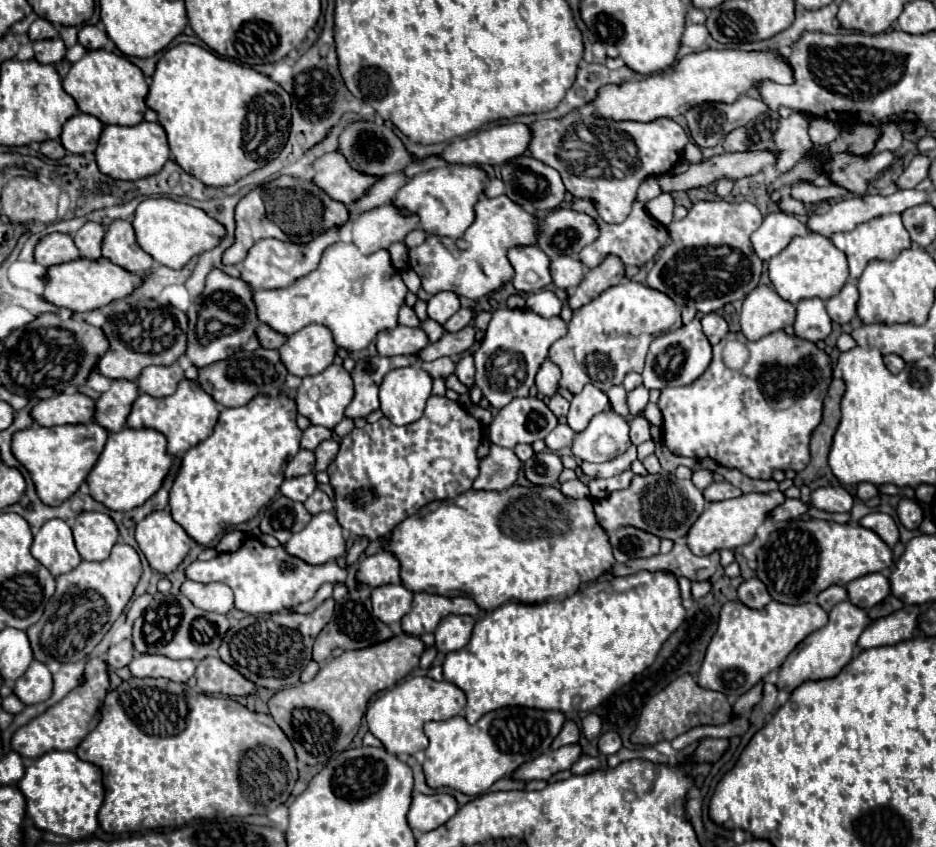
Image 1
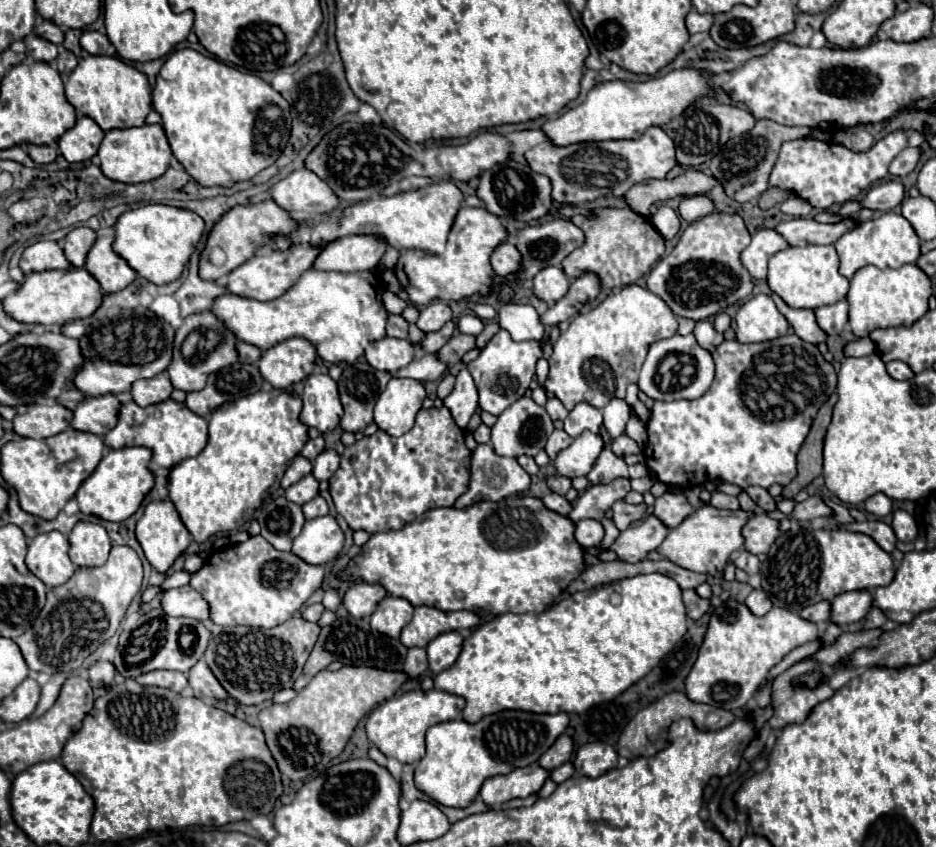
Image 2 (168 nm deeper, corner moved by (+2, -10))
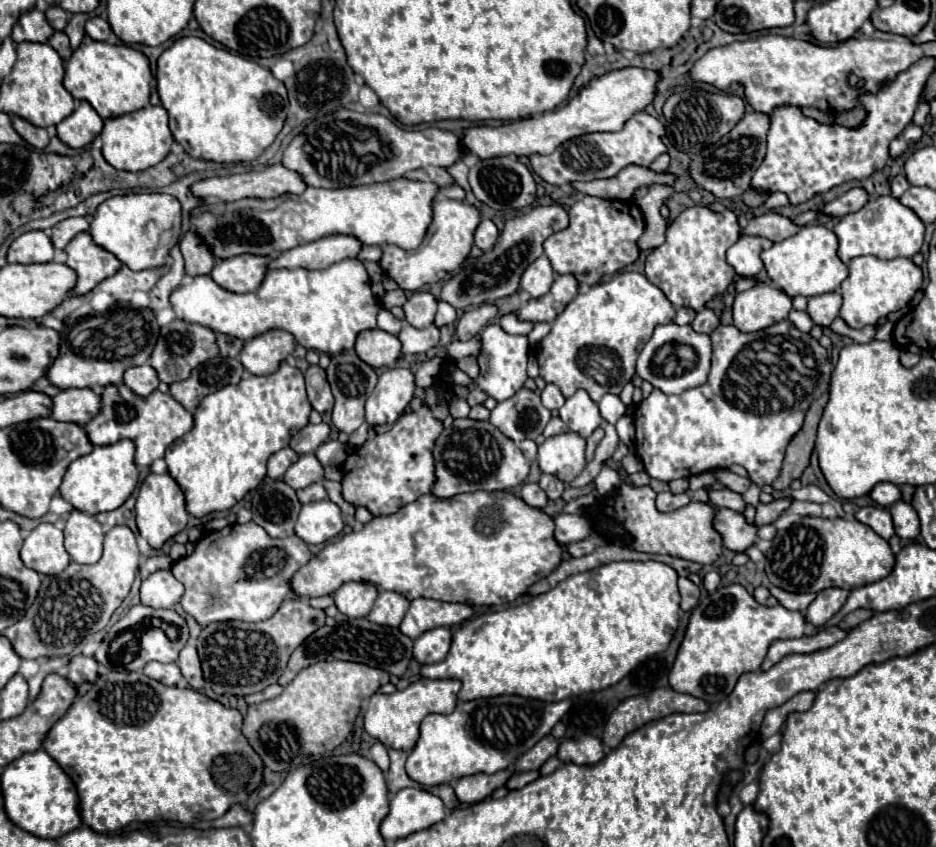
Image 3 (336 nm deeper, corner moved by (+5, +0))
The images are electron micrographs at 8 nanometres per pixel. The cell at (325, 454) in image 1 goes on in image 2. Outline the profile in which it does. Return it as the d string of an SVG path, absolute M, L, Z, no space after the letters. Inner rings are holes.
M325 449L315 461L313 461L313 475L317 481L327 481L339 467L339 455L333 449Z

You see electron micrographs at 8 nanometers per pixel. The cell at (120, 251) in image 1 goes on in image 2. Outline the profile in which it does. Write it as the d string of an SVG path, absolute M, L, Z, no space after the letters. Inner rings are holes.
M113 231L99 233L85 263L85 269L93 273L93 277L101 283L101 289L105 293L121 291L139 277L137 271L131 269L131 265L113 251L113 241L115 241Z

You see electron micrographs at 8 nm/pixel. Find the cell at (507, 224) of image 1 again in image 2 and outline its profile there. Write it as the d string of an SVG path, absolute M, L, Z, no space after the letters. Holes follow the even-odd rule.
M461 207L451 227L445 255L427 253L421 249L403 249L395 267L395 275L415 305L427 305L433 299L461 301L475 293L489 297L495 295L491 251L495 251L503 239L507 239L507 231L497 215L491 215L485 207Z

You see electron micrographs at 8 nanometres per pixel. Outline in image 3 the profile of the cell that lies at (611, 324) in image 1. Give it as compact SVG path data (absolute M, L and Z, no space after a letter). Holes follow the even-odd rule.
M618 273L612 281L598 283L588 293L578 293L552 321L552 329L540 341L536 355L540 377L558 385L564 397L574 395L576 389L586 389L596 403L606 393L618 395L636 375L636 357L652 337L654 327L672 323L674 315L676 309L668 297L644 275Z

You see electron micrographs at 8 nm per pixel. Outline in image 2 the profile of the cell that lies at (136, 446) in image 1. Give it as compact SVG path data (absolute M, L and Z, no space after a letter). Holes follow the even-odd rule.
M121 447L119 451L111 449L101 459L101 463L91 473L91 477L87 477L81 483L81 487L75 495L79 509L87 515L97 515L107 521L129 519L141 507L145 495L155 485L155 475L147 467L149 461L151 461L151 451L147 451L147 447Z

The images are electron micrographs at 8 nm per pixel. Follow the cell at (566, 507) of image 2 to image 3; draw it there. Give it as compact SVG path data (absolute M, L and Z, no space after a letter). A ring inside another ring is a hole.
M524 483L520 489L520 499L524 503L528 503L530 507L536 507L536 509L542 509L548 503L546 493L536 483Z

